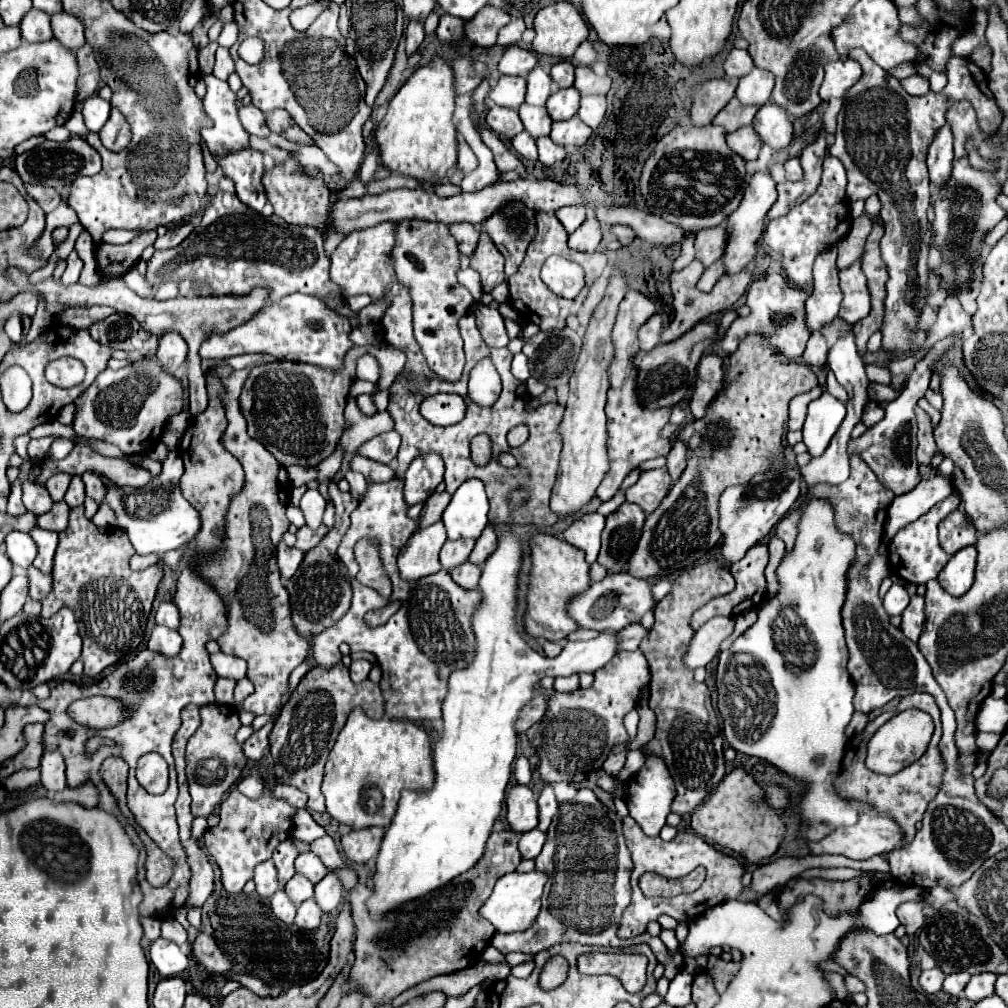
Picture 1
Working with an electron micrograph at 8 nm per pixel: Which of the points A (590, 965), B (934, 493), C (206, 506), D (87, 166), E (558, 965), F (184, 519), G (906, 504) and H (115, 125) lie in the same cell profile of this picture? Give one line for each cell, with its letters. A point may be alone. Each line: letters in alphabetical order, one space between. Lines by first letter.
A
B G
C
D
E
F
H

